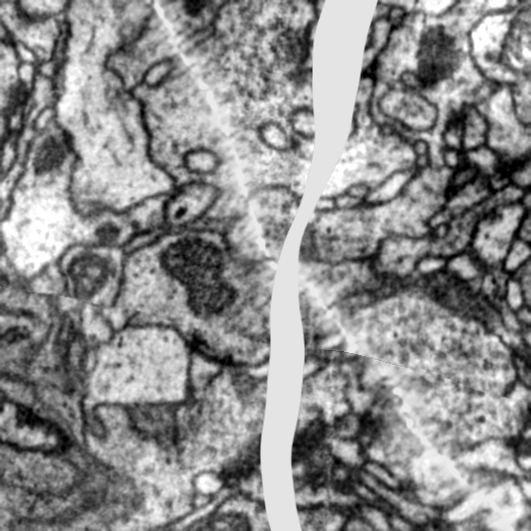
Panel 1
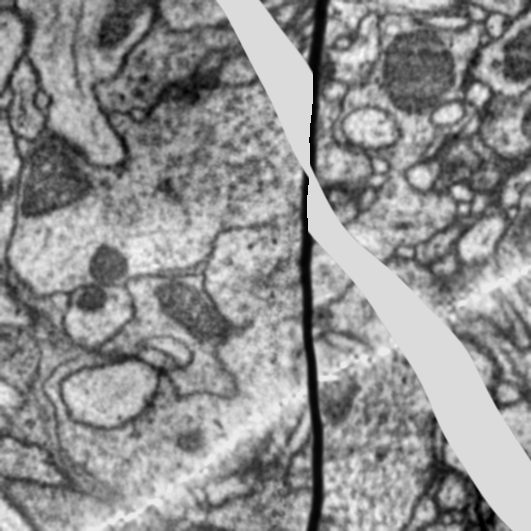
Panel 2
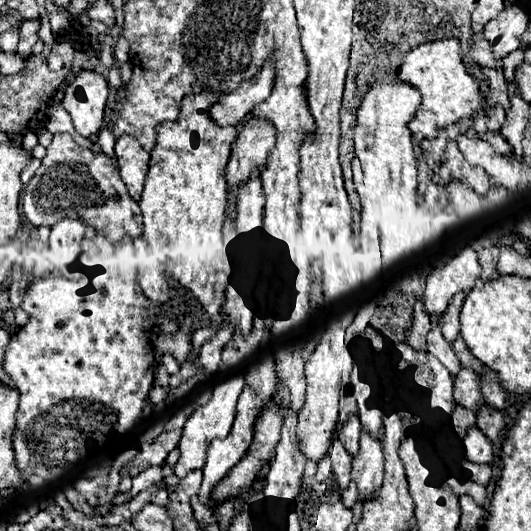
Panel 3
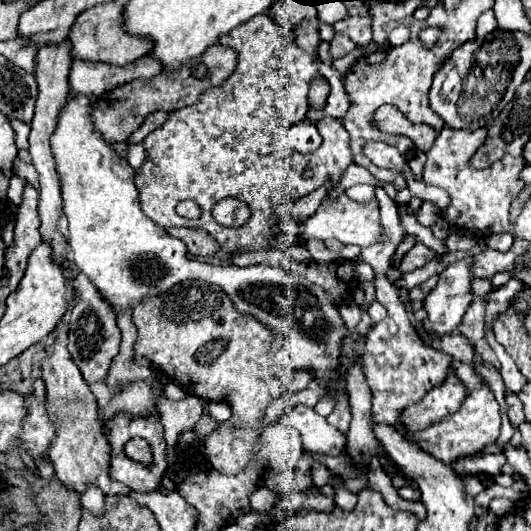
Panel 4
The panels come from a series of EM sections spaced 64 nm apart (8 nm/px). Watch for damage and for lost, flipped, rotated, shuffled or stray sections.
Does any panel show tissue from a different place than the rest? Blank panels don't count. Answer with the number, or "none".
3

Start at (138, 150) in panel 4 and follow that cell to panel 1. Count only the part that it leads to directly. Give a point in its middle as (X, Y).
(155, 76)

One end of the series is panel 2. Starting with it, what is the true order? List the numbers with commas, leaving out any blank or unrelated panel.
2, 1, 4

